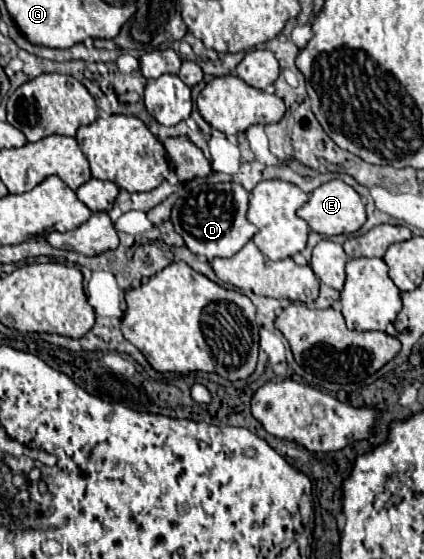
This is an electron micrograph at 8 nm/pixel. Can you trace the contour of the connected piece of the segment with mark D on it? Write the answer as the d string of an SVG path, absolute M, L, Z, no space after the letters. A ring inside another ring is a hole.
M200 183L188 193L188 197L176 201L172 209L174 231L194 255L208 261L214 257L232 257L256 235L256 227L246 219L248 197L250 193L238 183Z

